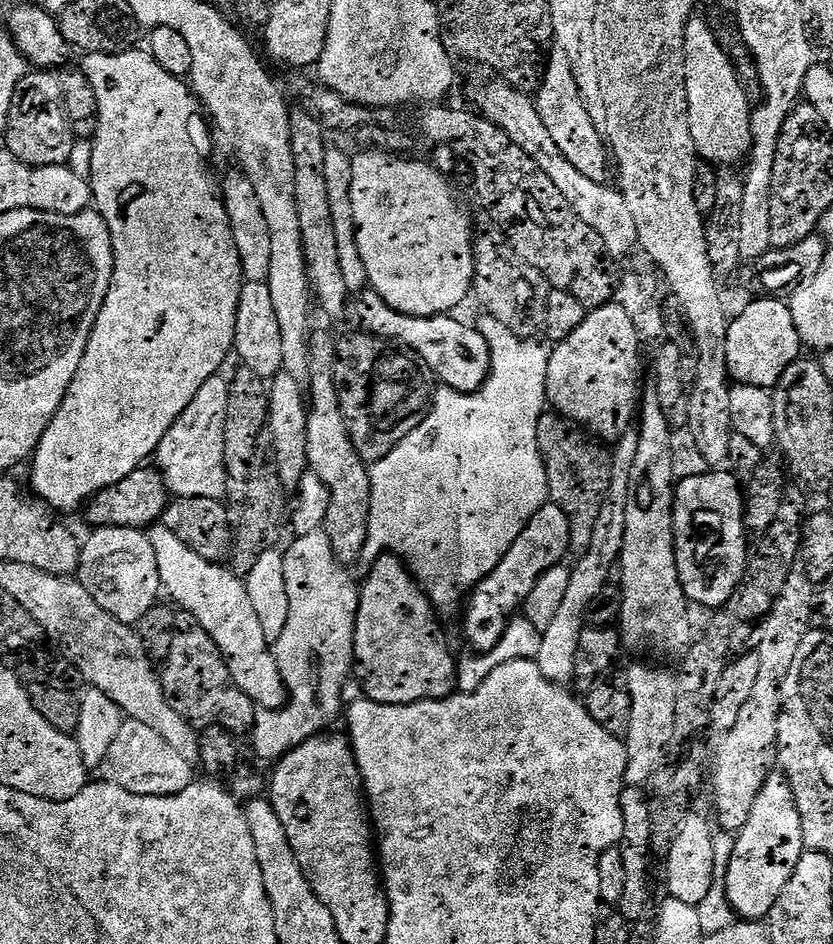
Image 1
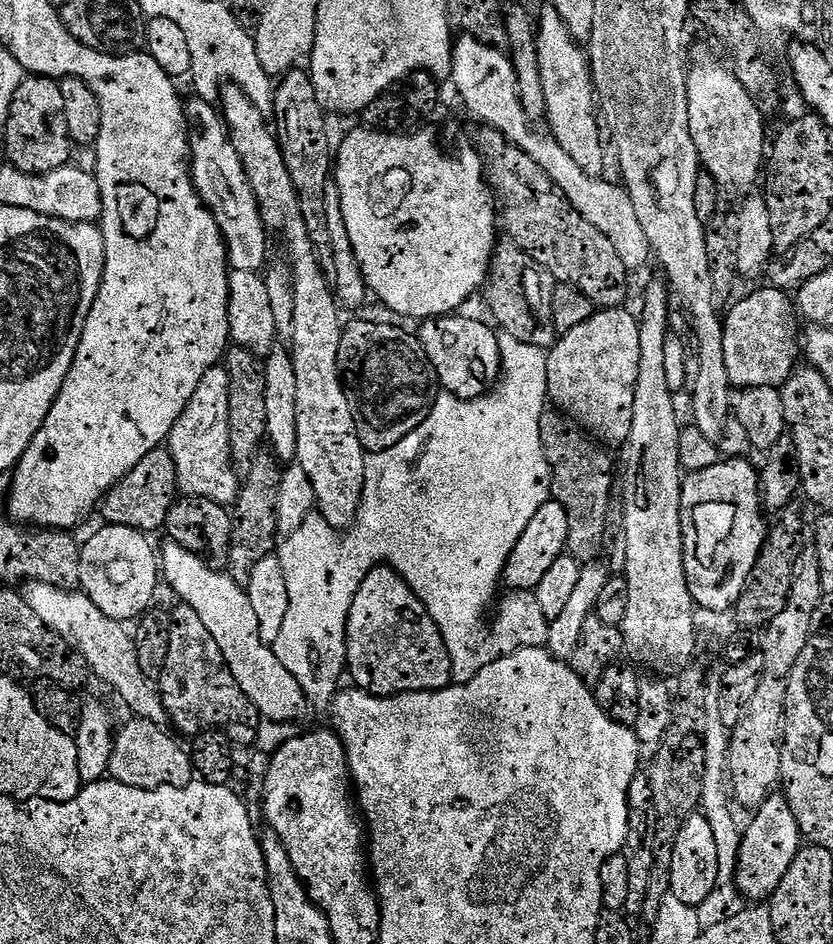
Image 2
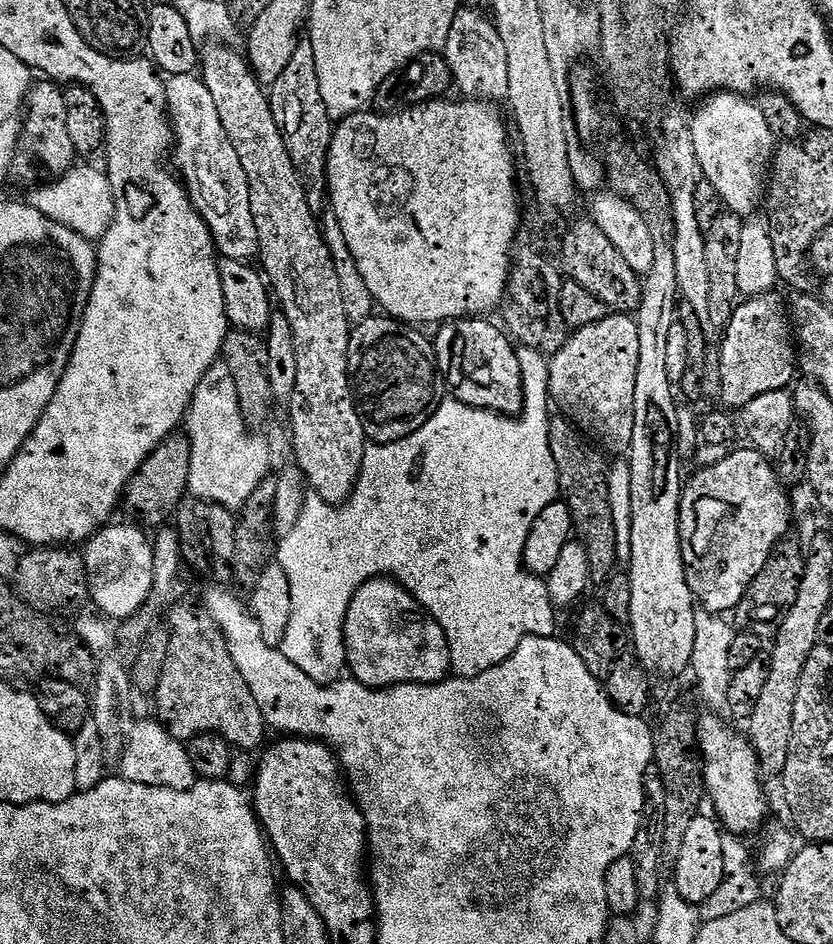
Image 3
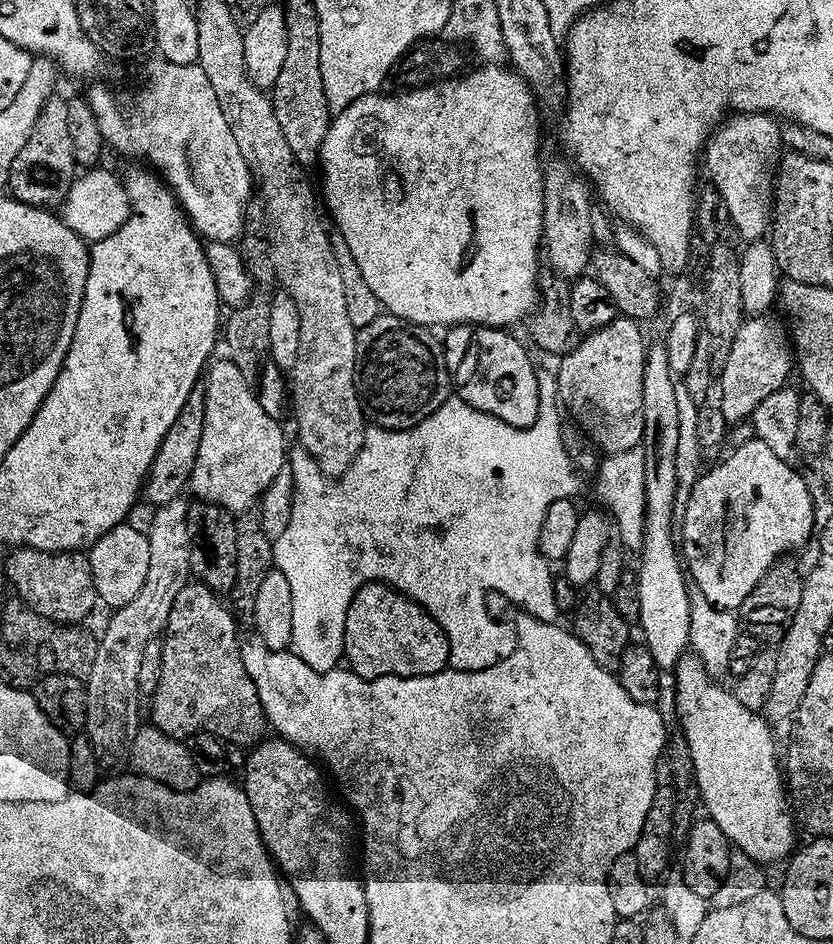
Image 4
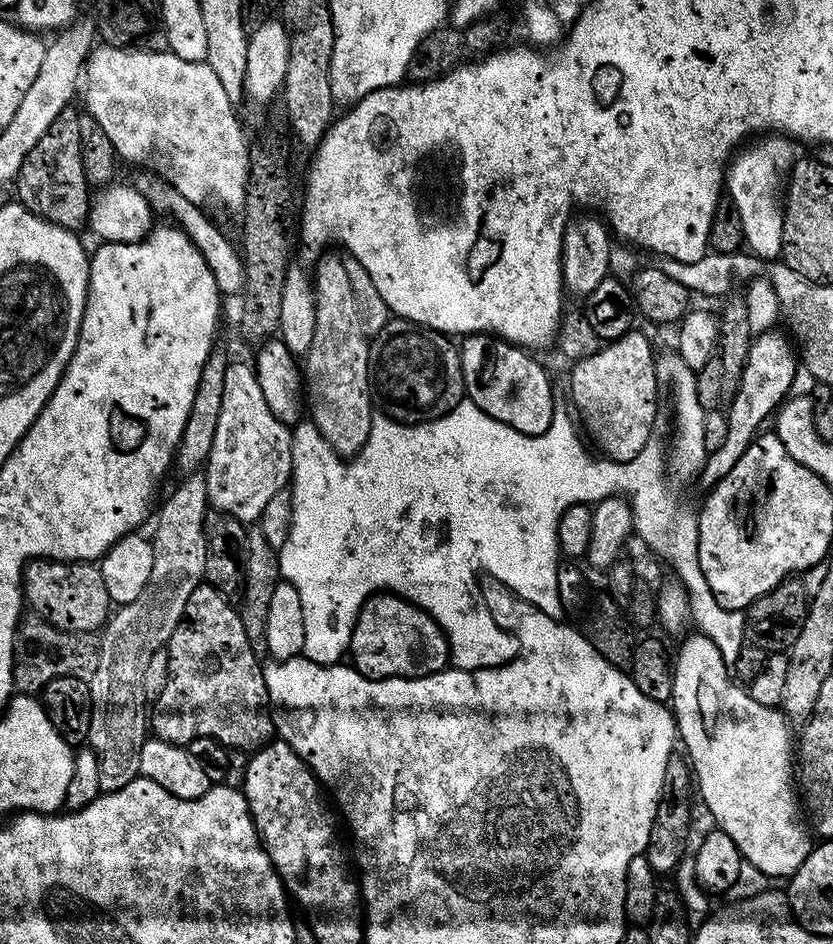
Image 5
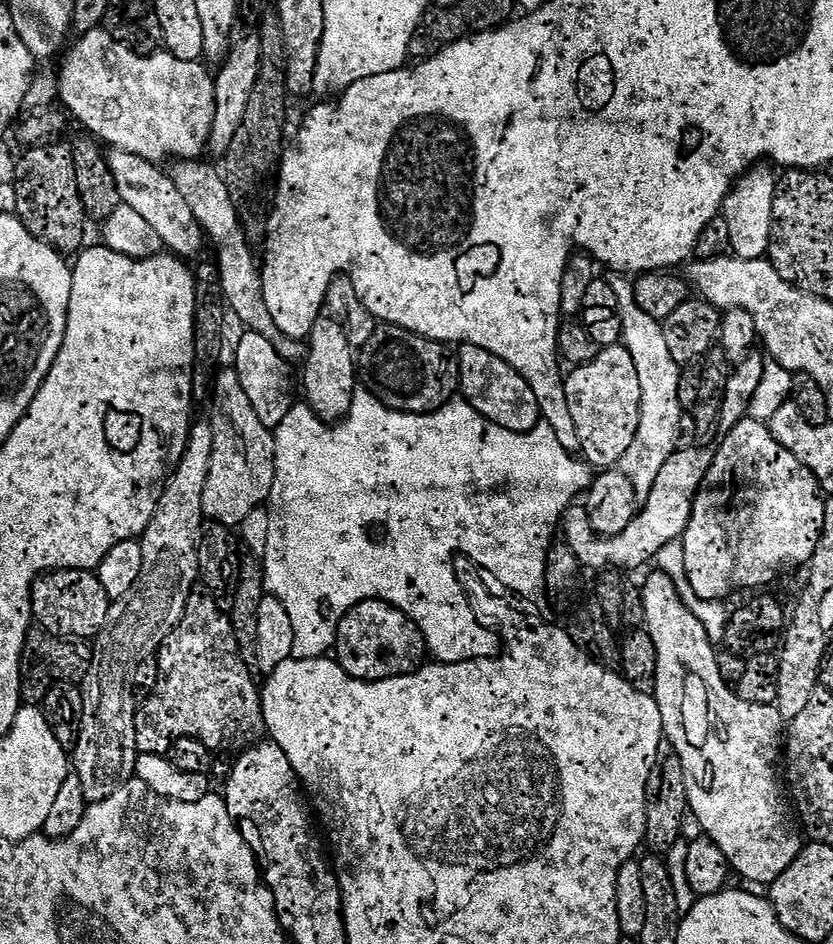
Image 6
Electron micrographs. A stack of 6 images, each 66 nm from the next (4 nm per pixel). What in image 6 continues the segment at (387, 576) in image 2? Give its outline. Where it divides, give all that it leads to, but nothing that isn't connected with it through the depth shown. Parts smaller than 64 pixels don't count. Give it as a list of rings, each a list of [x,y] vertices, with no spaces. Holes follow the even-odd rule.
[[[365,602],[339,617],[334,628],[334,659],[355,680],[385,680],[388,676],[407,676],[421,667],[426,645],[420,628],[406,613],[386,610],[380,602]]]

